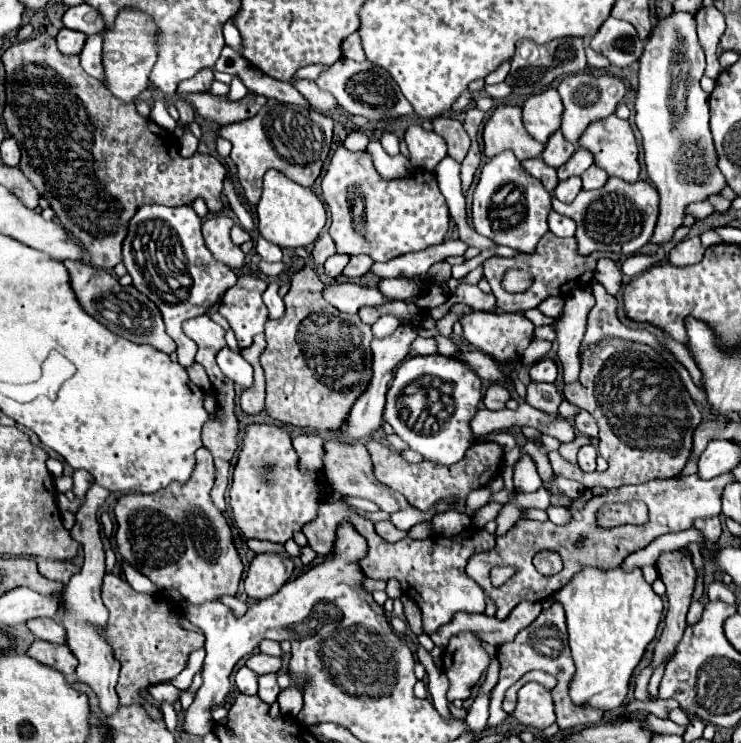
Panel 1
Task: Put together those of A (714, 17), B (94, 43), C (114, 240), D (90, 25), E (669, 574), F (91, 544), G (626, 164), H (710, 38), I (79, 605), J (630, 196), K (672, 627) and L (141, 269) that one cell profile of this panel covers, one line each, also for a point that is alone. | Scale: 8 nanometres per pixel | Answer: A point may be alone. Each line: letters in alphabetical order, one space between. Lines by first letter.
A H
B
C
D
E K
F I
G
J
L

